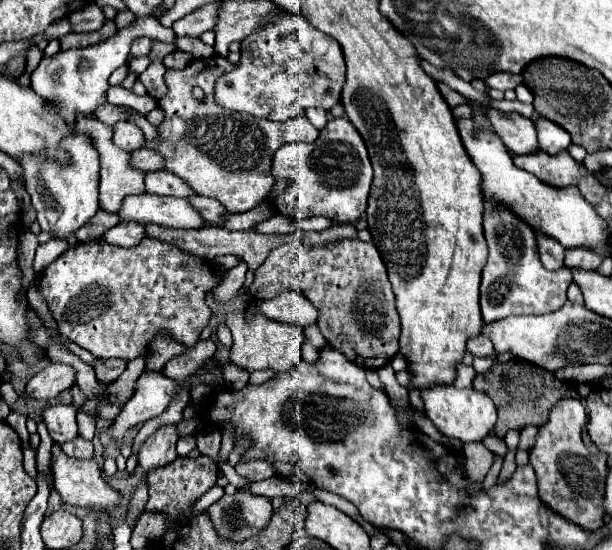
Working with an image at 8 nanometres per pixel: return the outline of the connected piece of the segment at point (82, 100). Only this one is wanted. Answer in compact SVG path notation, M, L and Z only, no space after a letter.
M137 18L137 22L125 30L117 30L115 36L105 42L91 44L87 48L77 50L61 50L55 56L43 56L39 66L31 72L31 88L53 108L71 128L77 122L77 116L95 118L95 110L107 102L107 90L111 88L109 76L113 70L123 66L129 58L131 40L137 36L157 38L165 44L175 44L177 36L171 28L159 24L157 18Z

